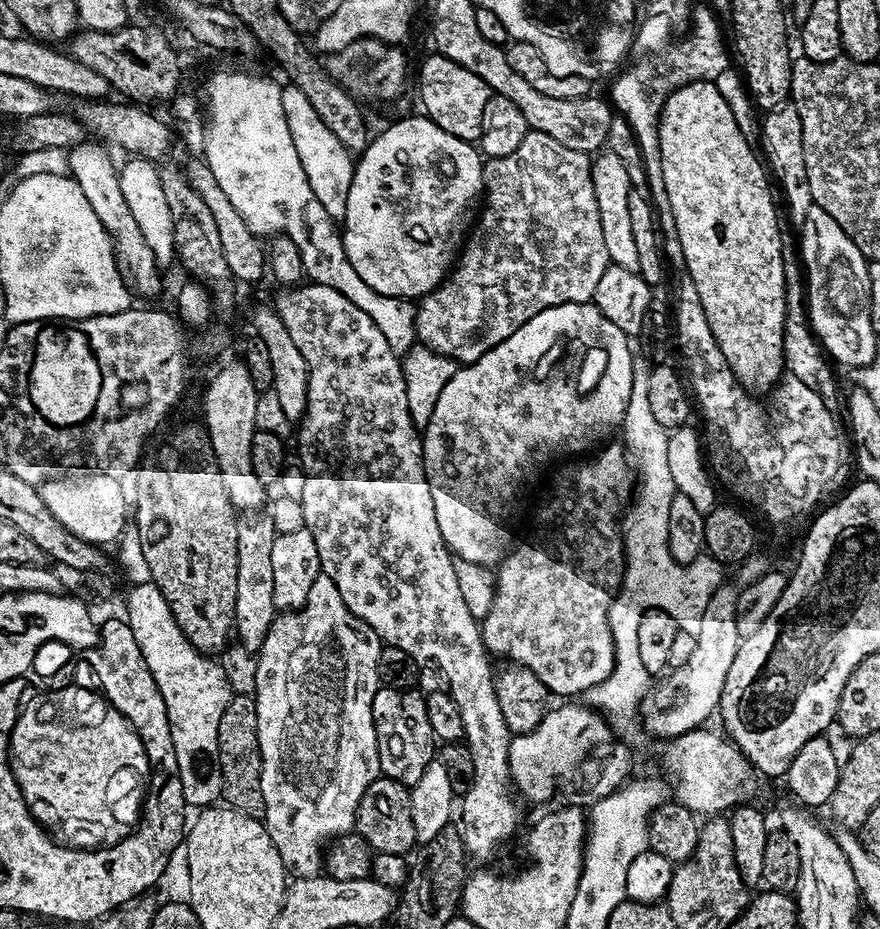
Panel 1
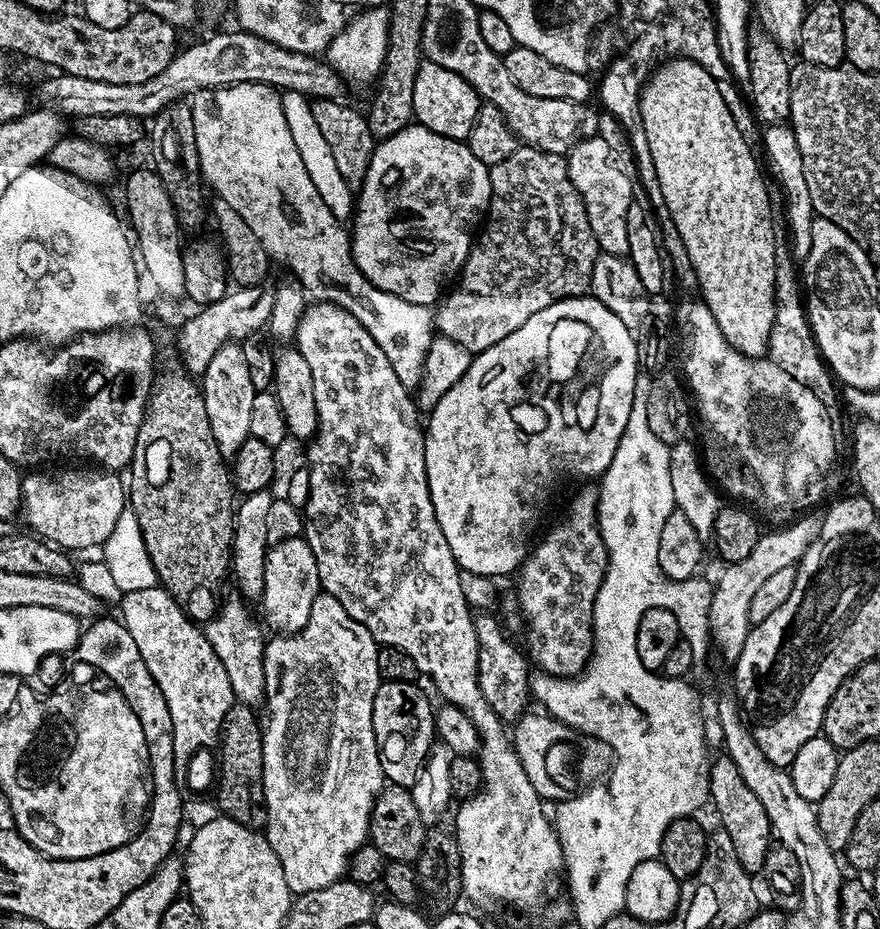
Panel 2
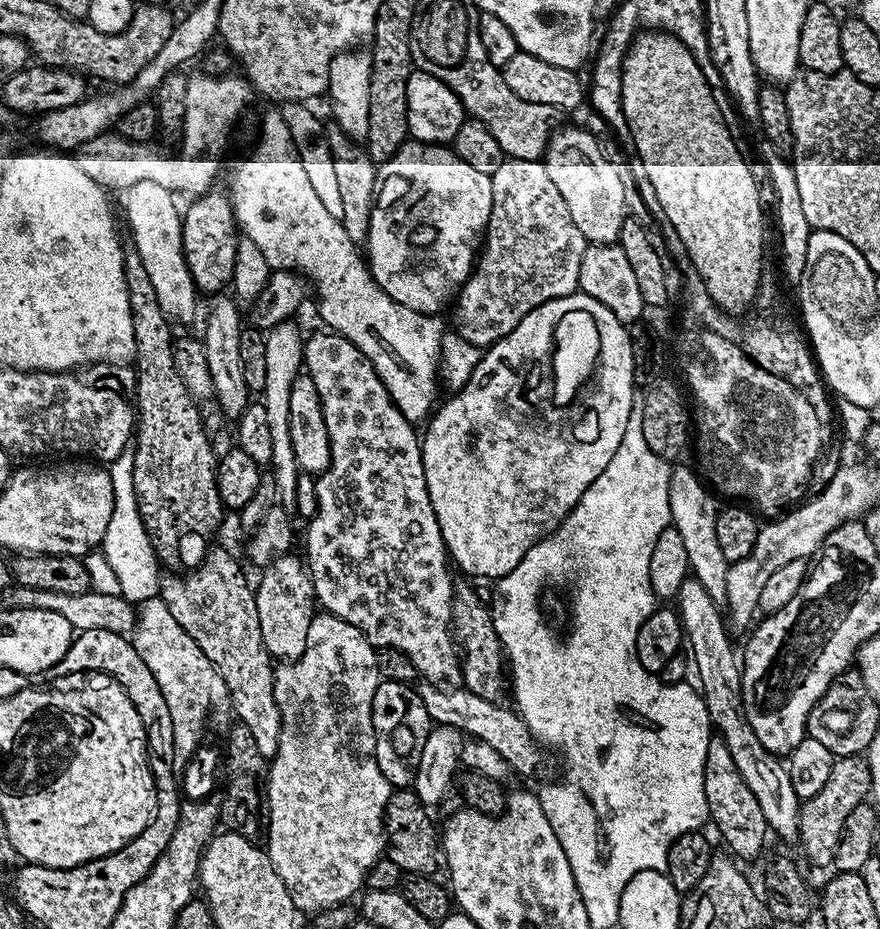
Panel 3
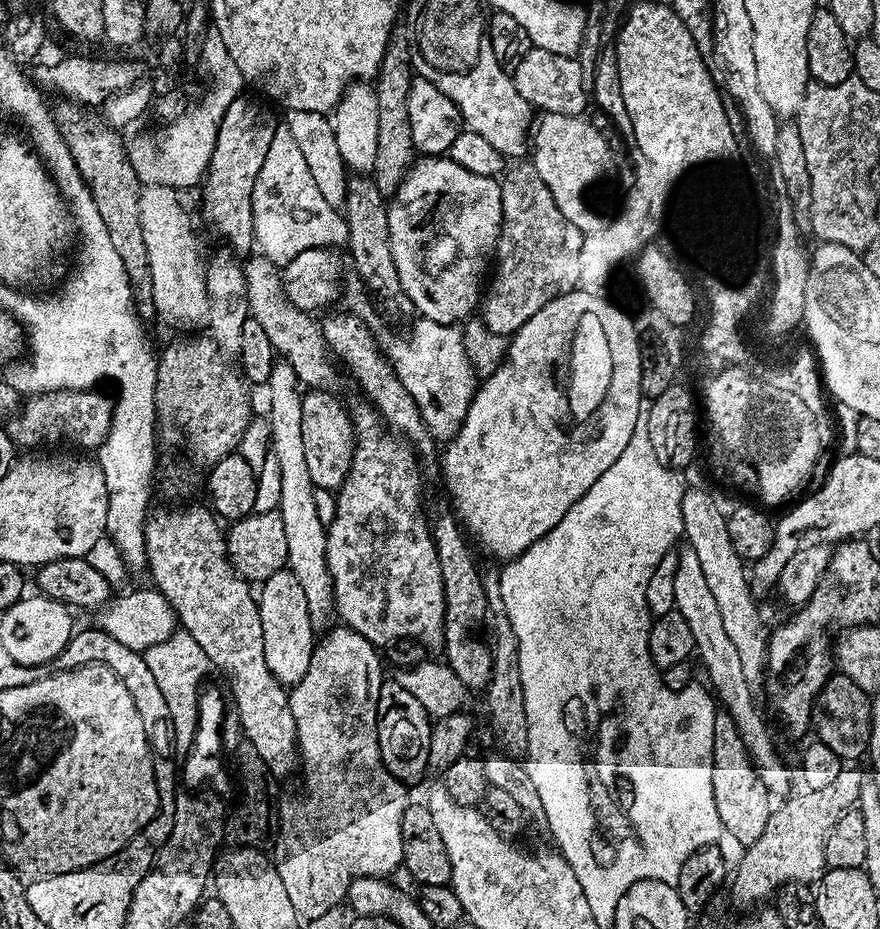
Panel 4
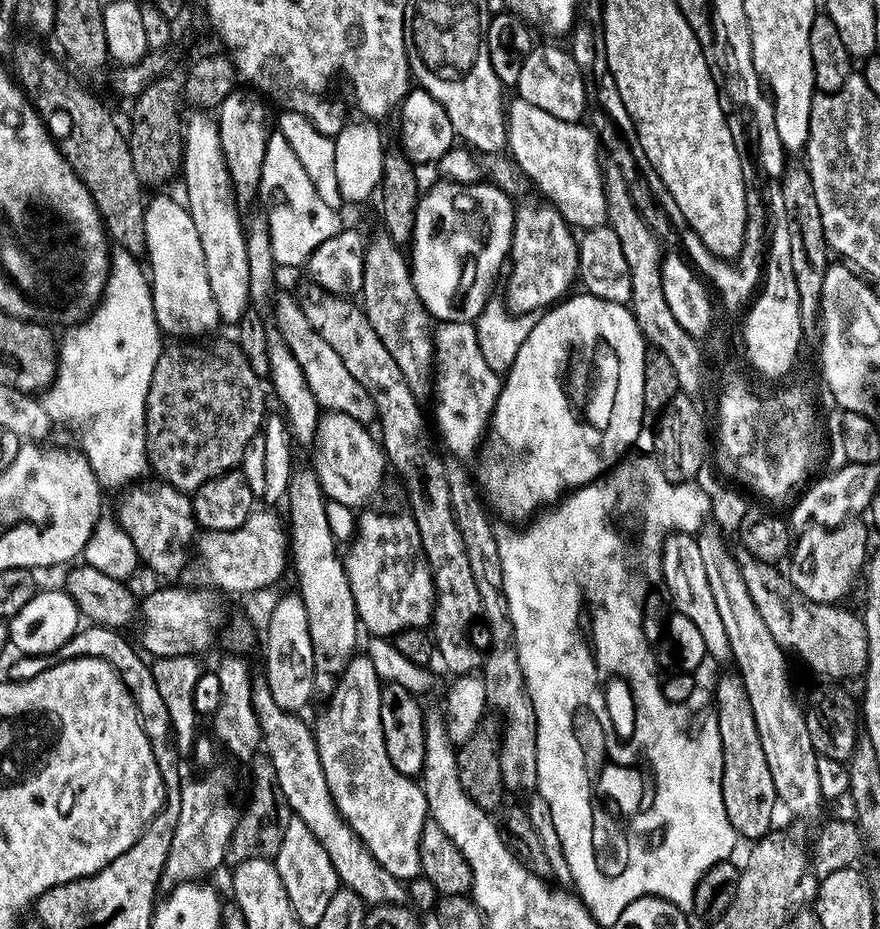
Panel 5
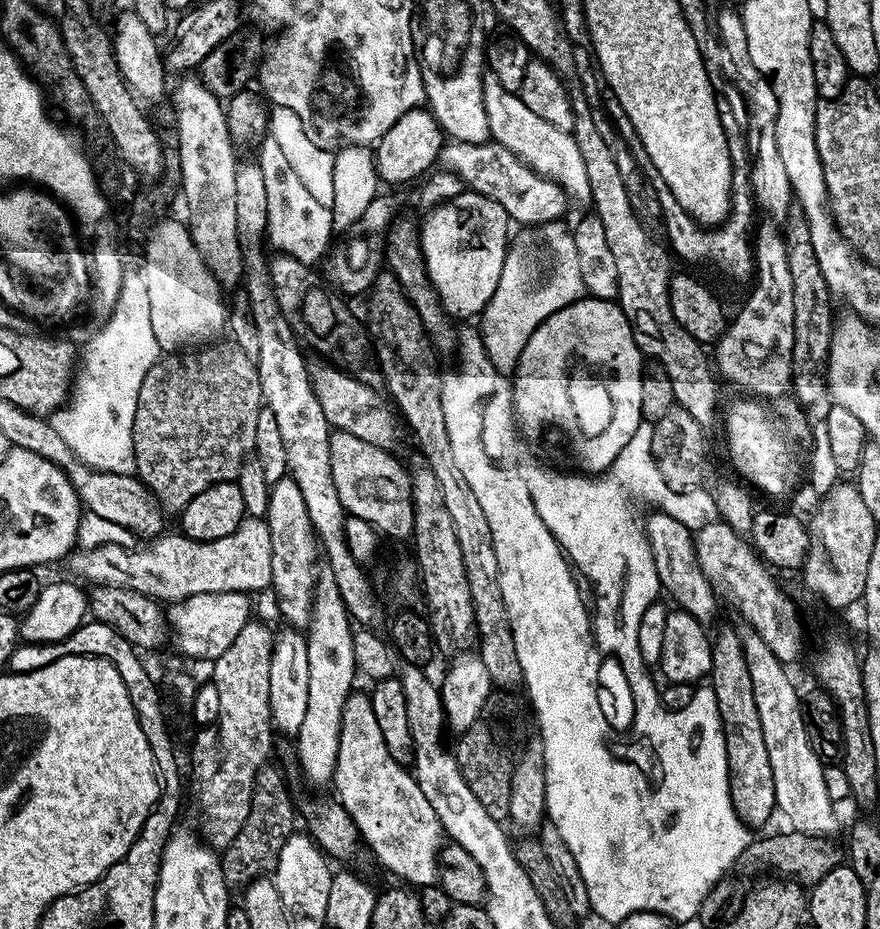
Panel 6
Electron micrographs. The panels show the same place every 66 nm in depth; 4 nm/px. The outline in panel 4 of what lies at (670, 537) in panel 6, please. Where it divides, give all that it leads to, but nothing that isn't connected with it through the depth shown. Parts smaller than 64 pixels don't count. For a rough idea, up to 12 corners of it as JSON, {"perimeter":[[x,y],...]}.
{"perimeter":[[698,554],[676,556],[675,611],[707,683],[762,778],[787,797],[788,770],[756,713],[753,685],[722,627]]}

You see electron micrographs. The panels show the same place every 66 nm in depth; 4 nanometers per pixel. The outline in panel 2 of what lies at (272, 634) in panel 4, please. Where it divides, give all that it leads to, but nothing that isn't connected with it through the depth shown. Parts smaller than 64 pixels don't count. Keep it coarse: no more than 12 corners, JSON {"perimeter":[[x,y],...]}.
{"perimeter":[[303,535],[271,545],[263,623],[301,632],[321,595]]}

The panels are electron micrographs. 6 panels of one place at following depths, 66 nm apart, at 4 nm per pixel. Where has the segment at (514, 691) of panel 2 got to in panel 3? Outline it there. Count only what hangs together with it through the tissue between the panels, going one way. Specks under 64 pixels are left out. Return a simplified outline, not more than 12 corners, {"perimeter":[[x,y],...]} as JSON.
{"perimeter":[[455,581],[454,632],[462,684],[500,702],[506,649],[489,605]]}

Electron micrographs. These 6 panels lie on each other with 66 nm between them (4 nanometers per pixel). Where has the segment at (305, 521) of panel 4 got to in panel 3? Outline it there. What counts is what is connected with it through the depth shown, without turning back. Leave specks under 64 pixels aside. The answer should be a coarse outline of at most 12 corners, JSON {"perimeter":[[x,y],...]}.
{"perimeter":[[294,322],[267,333],[271,479],[292,506],[302,471],[290,432],[290,390],[304,340]]}

